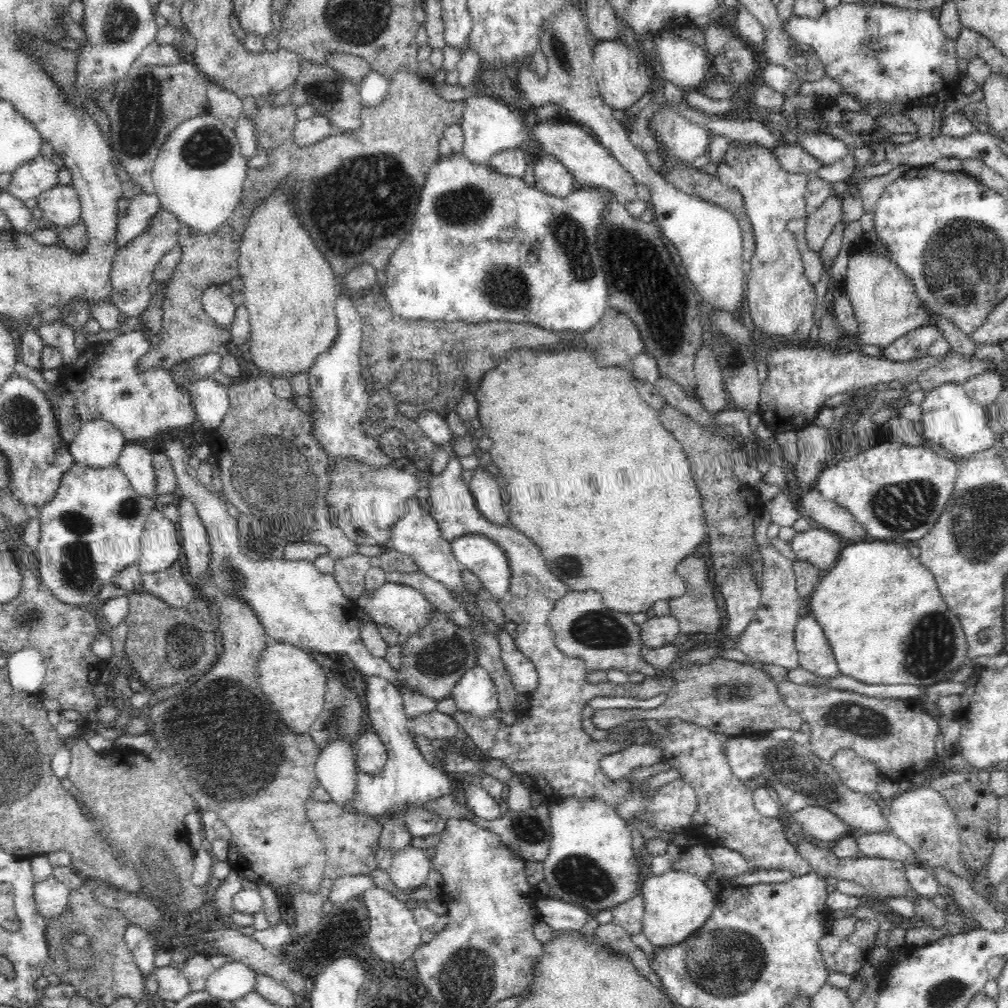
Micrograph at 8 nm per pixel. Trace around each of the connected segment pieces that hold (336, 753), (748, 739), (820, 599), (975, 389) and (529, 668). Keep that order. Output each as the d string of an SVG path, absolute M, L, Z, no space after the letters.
M336 737L321 750L315 771L319 784L327 790L330 800L342 808L348 808L356 791L356 755L353 741L348 737Z
M754 735L728 737L724 742L724 757L728 759L732 774L740 780L760 778L775 790L784 818L805 806L817 806L836 814L848 828L858 828L865 834L892 834L887 816L876 803L876 796L850 790L831 763L818 758L807 745L792 739L778 741L767 735L762 740L757 740Z
M876 539L858 541L857 543L846 543L845 547L840 551L836 564L821 578L820 584L811 594L811 613L814 619L820 624L828 644L832 647L833 656L836 659L841 674L855 678L858 682L864 684L913 684L914 686L930 686L936 682L948 680L952 674L959 670L967 657L968 643L963 632L960 619L954 611L951 611L942 598L940 589L936 584L936 579L918 558L914 558L910 553L908 544L897 541L887 544Z
M1000 371L984 372L982 375L969 378L962 386L971 400L983 407L990 406L1007 389L1005 378Z
M497 627L497 639L501 647L502 661L506 665L506 670L512 675L514 687L521 696L536 690L538 686L538 675L535 664L518 650L514 643L514 638L504 627Z

